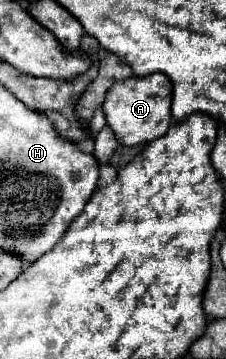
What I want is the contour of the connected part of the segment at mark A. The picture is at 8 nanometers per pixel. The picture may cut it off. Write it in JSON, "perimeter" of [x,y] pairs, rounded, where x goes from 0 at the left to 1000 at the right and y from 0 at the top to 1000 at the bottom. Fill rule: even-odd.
{"perimeter":[[[668,203],[650,214],[571,214],[527,226],[482,248],[456,315],[473,354],[500,365],[518,393],[553,409],[597,409],[624,398],[659,398],[739,370],[757,331],[757,226],[721,203]]]}

